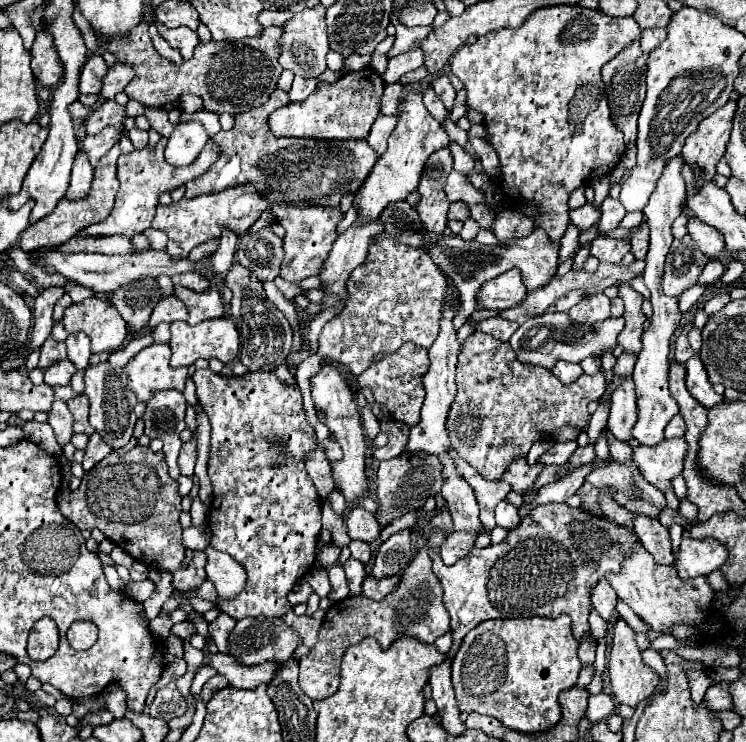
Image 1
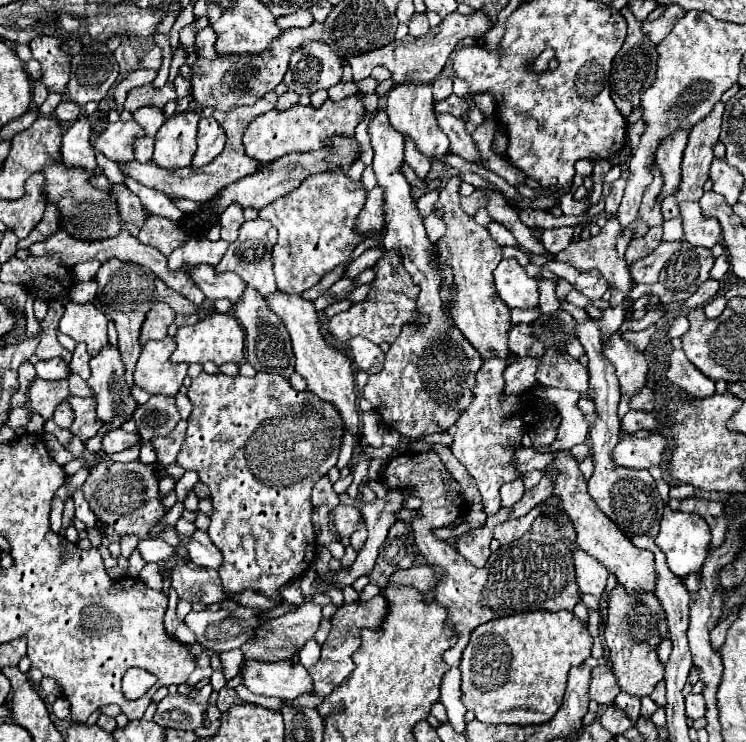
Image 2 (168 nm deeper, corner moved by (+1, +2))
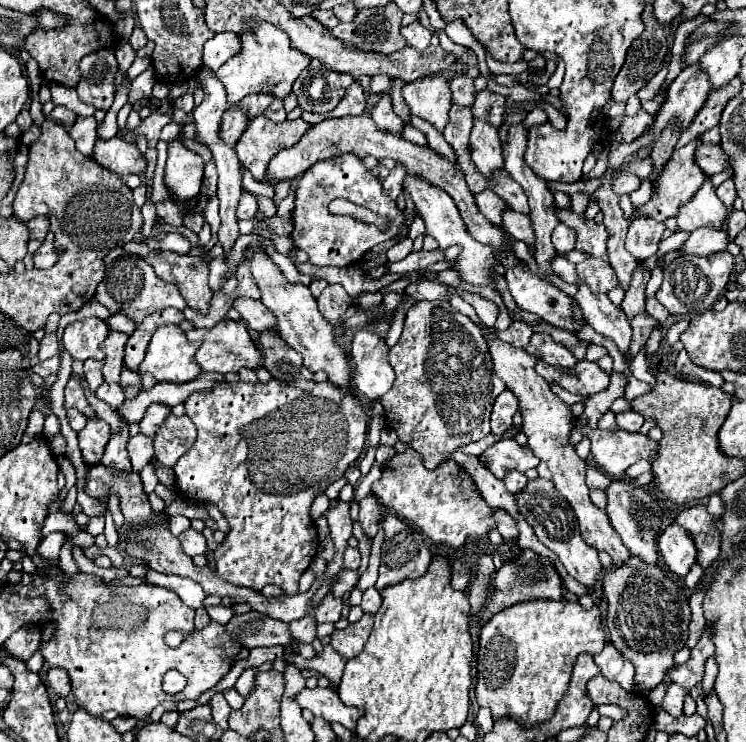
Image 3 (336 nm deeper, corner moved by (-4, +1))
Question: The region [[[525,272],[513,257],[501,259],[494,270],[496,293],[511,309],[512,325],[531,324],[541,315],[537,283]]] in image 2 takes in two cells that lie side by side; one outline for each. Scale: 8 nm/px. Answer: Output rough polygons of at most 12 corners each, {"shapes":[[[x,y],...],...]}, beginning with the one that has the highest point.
{"shapes":[[[513,257],[494,270],[496,293],[509,309],[534,309],[537,283]],[[511,309],[512,325],[531,324],[541,315],[534,309]]]}

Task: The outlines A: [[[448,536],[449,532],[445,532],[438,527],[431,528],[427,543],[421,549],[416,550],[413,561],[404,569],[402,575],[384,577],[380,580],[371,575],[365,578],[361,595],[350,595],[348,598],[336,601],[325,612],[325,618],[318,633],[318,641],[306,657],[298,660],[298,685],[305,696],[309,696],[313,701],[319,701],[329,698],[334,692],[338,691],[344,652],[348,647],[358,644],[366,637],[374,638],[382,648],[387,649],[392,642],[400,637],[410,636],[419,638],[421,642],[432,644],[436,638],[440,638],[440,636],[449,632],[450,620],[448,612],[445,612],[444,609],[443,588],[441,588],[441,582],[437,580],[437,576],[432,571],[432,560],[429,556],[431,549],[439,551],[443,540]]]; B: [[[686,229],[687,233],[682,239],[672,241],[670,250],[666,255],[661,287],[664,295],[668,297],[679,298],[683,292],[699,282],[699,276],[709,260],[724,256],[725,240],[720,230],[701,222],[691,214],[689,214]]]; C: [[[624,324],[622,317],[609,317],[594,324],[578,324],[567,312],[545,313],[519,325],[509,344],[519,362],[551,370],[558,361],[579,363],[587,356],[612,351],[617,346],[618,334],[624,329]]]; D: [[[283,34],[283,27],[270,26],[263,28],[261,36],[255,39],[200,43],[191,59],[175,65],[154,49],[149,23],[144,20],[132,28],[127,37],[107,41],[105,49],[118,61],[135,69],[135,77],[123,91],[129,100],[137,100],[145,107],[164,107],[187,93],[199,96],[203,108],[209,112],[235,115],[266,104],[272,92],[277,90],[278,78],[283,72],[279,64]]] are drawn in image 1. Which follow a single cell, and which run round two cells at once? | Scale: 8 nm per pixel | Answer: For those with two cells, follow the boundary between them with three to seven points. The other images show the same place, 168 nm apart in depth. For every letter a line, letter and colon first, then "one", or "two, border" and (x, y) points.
A: two, border (401, 575), (399, 584), (382, 599), (376, 600), (366, 595), (361, 595)
B: two, border (687, 232), (695, 245), (711, 258)
C: one
D: one

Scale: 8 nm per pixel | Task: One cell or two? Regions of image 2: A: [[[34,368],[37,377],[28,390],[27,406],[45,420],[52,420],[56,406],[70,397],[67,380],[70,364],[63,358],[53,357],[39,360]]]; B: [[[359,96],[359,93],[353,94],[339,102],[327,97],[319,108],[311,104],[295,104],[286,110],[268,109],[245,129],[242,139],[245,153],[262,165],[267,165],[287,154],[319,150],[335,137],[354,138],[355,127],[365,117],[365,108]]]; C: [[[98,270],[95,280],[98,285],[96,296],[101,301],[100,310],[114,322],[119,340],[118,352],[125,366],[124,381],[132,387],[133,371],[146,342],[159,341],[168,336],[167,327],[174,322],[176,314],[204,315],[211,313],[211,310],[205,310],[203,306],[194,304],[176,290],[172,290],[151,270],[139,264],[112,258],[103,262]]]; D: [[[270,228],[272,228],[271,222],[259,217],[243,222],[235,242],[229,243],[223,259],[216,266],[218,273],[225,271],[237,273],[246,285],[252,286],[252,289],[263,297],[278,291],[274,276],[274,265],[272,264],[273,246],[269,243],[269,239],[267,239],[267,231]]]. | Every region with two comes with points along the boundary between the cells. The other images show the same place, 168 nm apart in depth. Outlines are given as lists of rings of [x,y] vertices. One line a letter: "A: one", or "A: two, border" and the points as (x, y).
A: two, border (37, 377), (50, 380), (66, 379)
B: one
C: two, border (176, 313), (166, 301), (156, 302), (146, 312), (139, 328), (139, 340), (143, 344)
D: one

